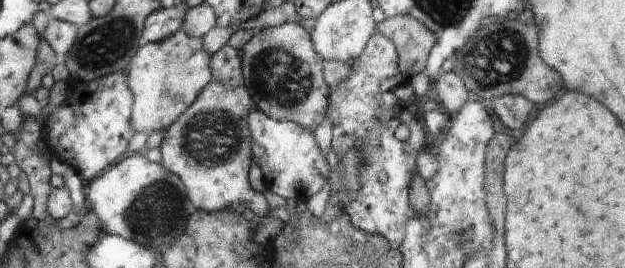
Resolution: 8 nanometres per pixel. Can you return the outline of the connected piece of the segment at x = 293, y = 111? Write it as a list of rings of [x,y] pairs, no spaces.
[[[297,22],[264,27],[242,48],[244,87],[256,108],[273,120],[296,122],[307,130],[316,130],[328,109],[331,89],[322,75],[325,61],[315,52],[310,34]]]

